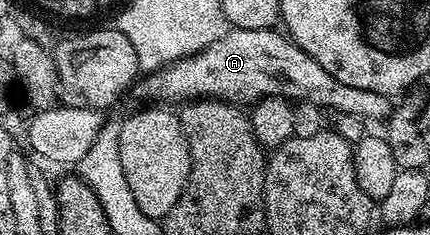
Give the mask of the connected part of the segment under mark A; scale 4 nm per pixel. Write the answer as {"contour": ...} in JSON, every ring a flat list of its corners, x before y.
{"contour":[[232,28,205,50,176,59,169,66,148,74,144,78,147,80,143,83,143,91,151,98,148,100,165,99,163,101,167,103,210,98,223,99,236,105,249,105,265,96,281,96,289,101,303,101,367,119,381,121,390,116,393,103,388,96,342,85,286,34,278,31,276,28]]}

